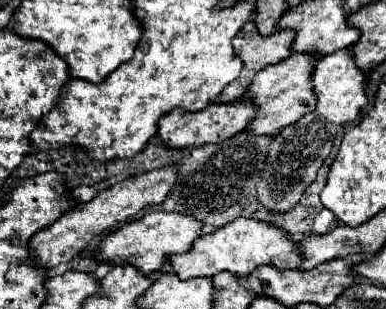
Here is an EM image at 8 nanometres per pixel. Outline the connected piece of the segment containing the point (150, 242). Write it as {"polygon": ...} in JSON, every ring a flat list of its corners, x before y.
{"polygon":[[178,211,146,213,144,217,124,225,118,231,104,237,98,257,102,261,110,261,114,265,134,263,134,267,140,267,140,271,150,275,154,271,160,271,172,255,188,253,192,249,194,241,204,235,202,227,204,227,204,223,200,223,200,219,196,219,194,215,186,215,186,213,178,213]]}

